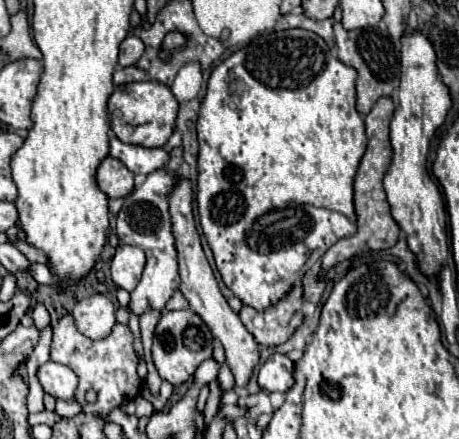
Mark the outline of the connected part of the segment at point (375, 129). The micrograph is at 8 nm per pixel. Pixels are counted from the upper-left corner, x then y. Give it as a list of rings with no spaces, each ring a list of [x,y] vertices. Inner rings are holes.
[[[382,97],[382,99],[372,107],[372,111],[364,117],[366,135],[368,135],[368,149],[366,149],[366,153],[364,153],[364,157],[362,157],[362,161],[360,161],[358,173],[356,173],[356,177],[354,177],[354,209],[356,209],[356,215],[358,215],[358,223],[356,223],[356,225],[358,225],[358,231],[356,231],[352,237],[348,237],[348,239],[340,239],[336,245],[332,245],[332,247],[324,253],[320,277],[326,277],[326,273],[328,273],[334,265],[338,265],[338,263],[342,263],[342,261],[346,261],[346,259],[358,255],[360,251],[364,251],[366,245],[368,245],[368,249],[388,249],[388,247],[396,245],[396,241],[398,241],[400,229],[398,229],[396,221],[392,219],[392,215],[390,215],[390,207],[388,207],[386,193],[384,193],[384,187],[382,187],[384,173],[386,173],[386,169],[390,167],[390,161],[392,161],[392,147],[390,147],[390,117],[392,117],[392,115],[394,115],[392,99],[390,99],[390,97]],[[384,211],[386,211],[386,241],[384,241],[384,223],[382,223],[382,221],[384,221],[384,217],[382,217]]]

